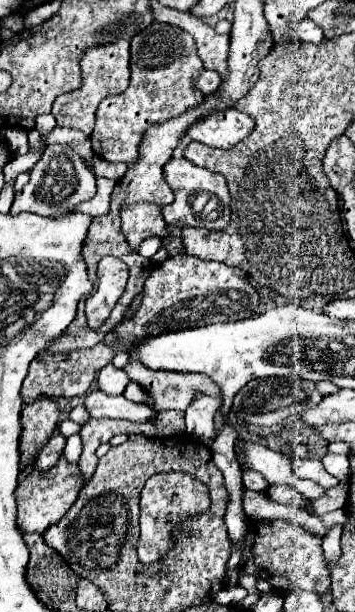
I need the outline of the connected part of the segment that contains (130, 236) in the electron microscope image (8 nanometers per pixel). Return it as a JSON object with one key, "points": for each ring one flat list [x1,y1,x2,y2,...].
{"points":[[135,203,121,209,123,219,123,235,131,249,139,249,139,245,149,237,165,239,169,235,169,225,161,215,161,207,153,203]]}

